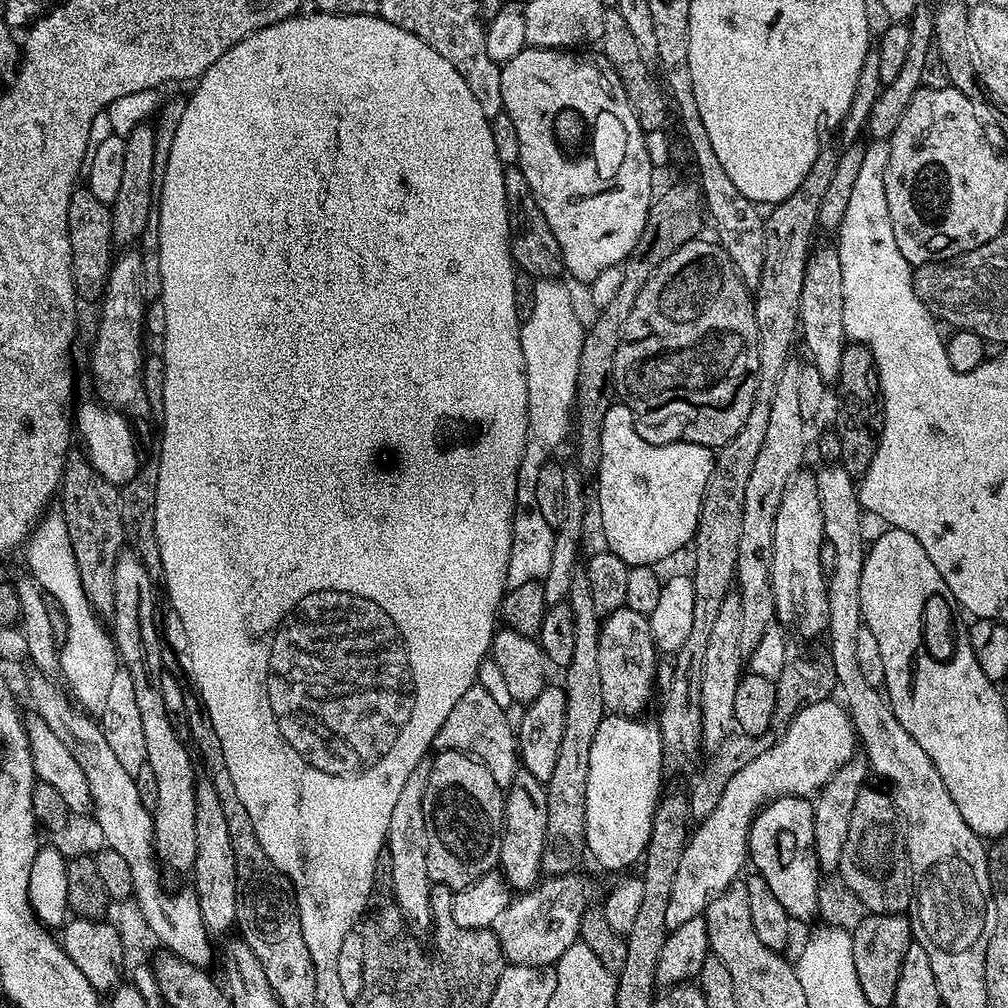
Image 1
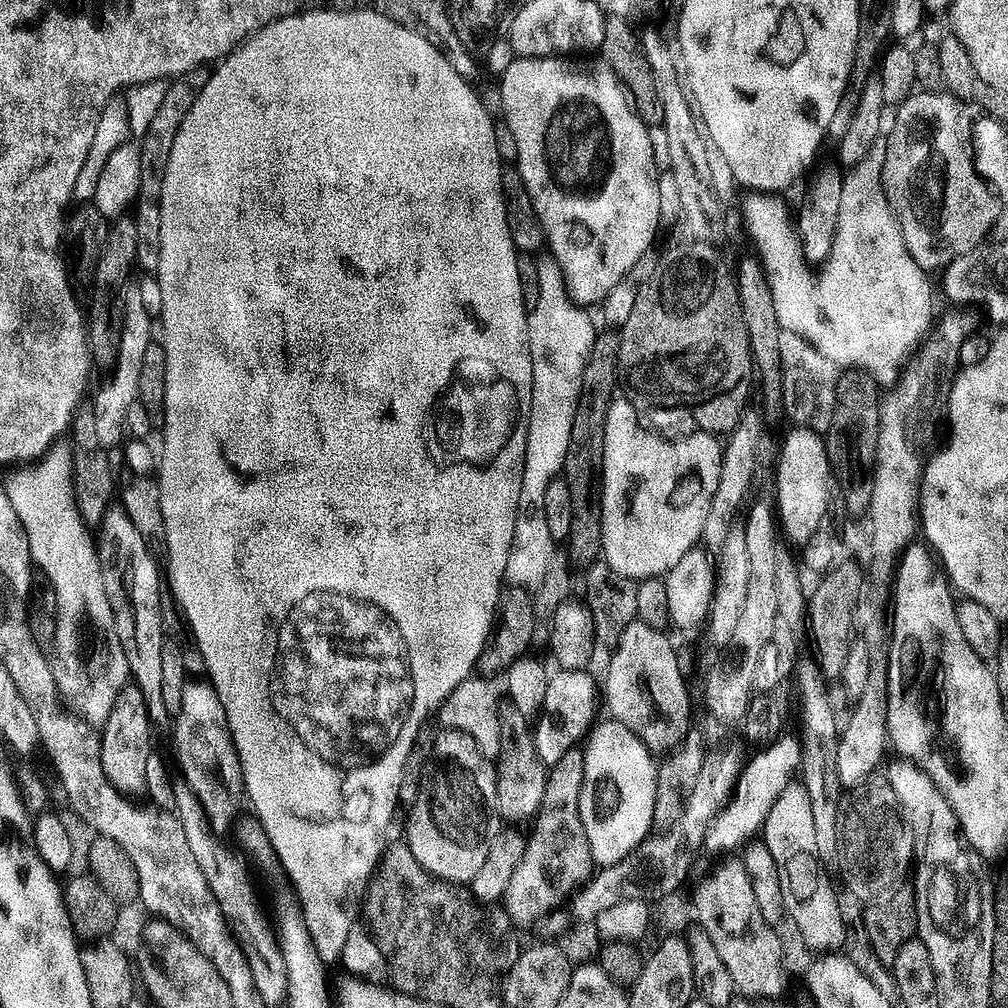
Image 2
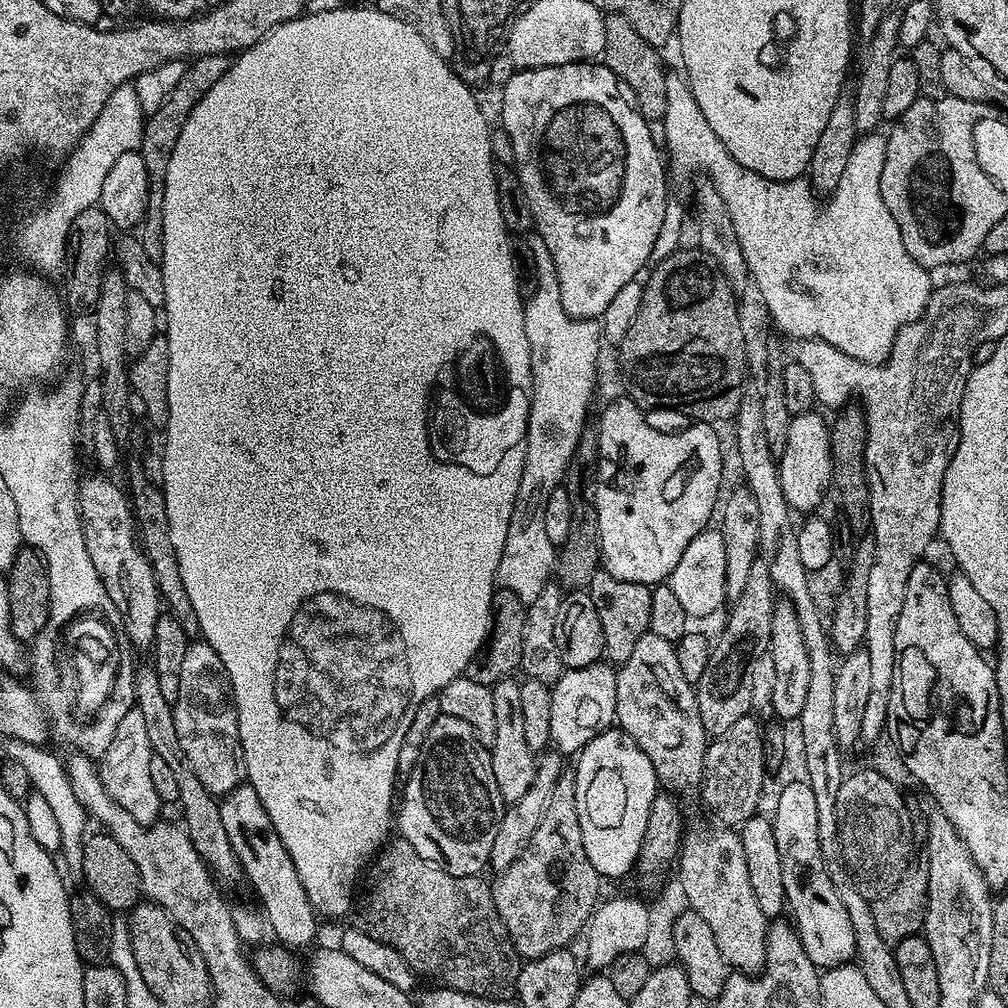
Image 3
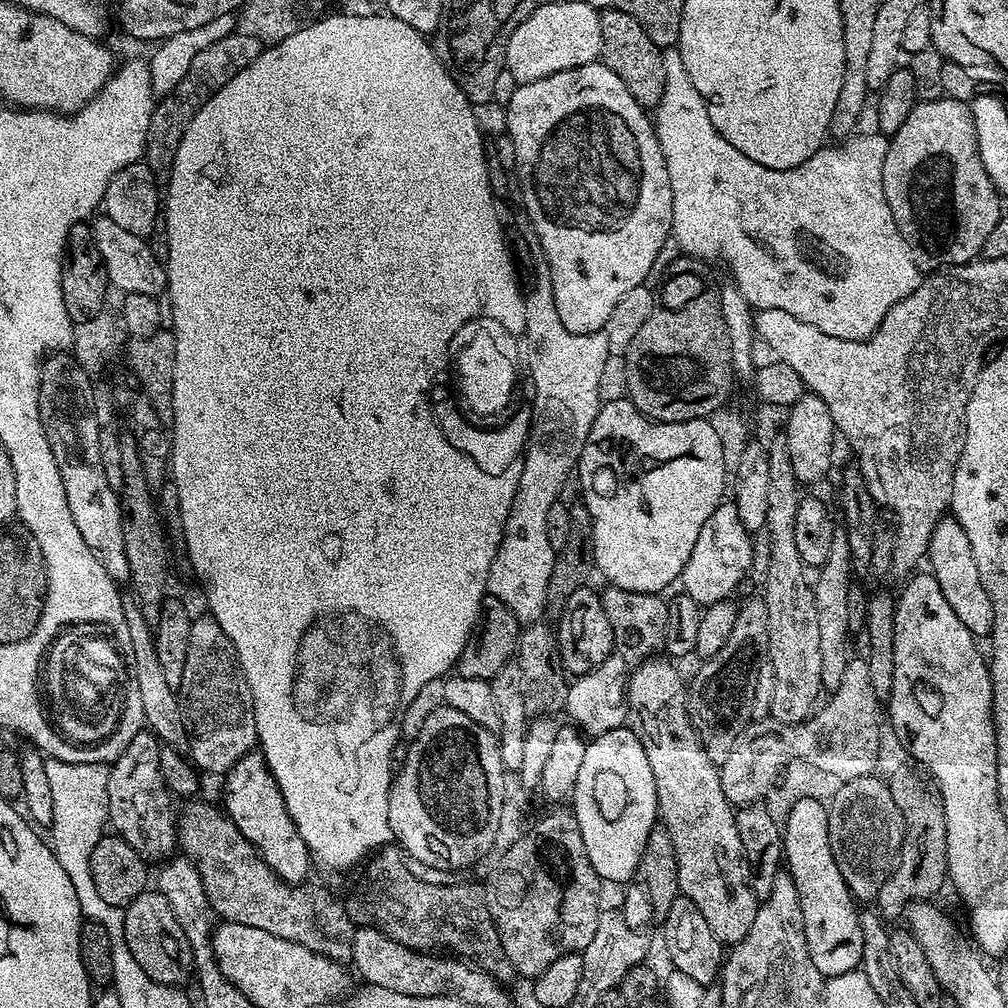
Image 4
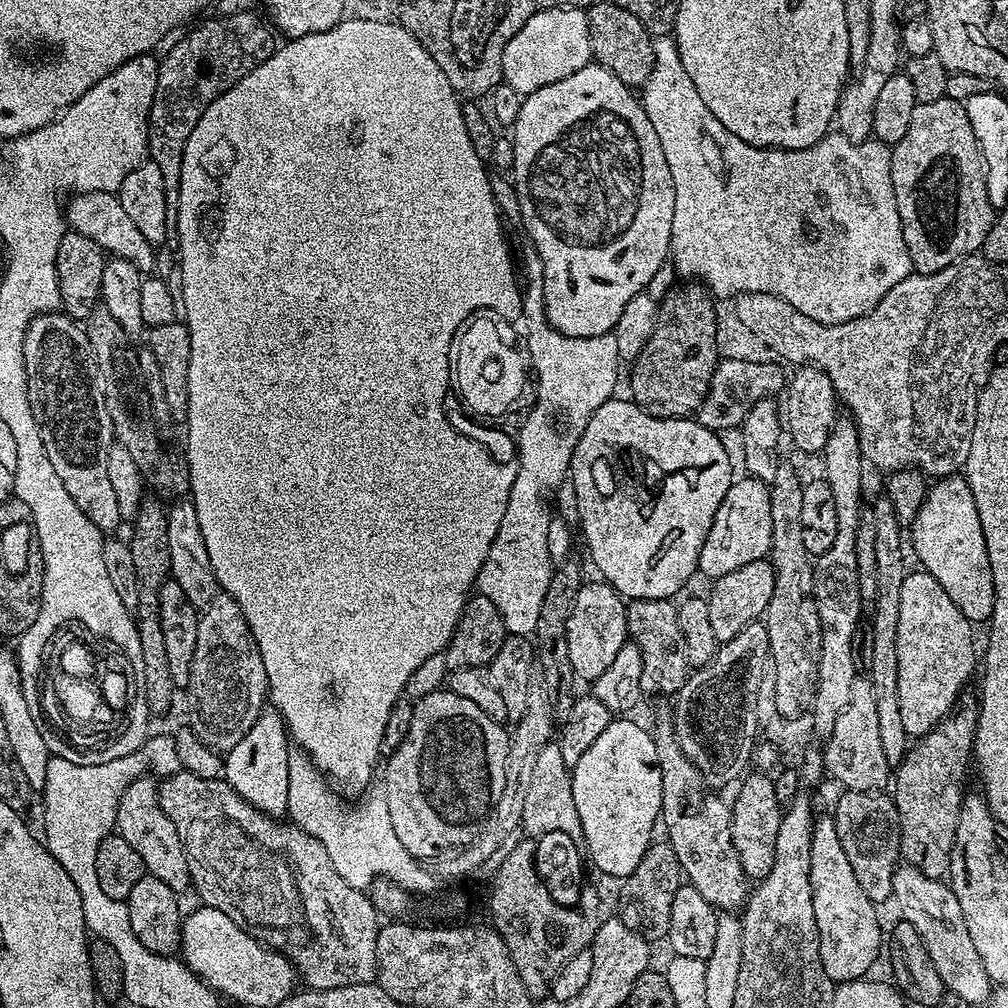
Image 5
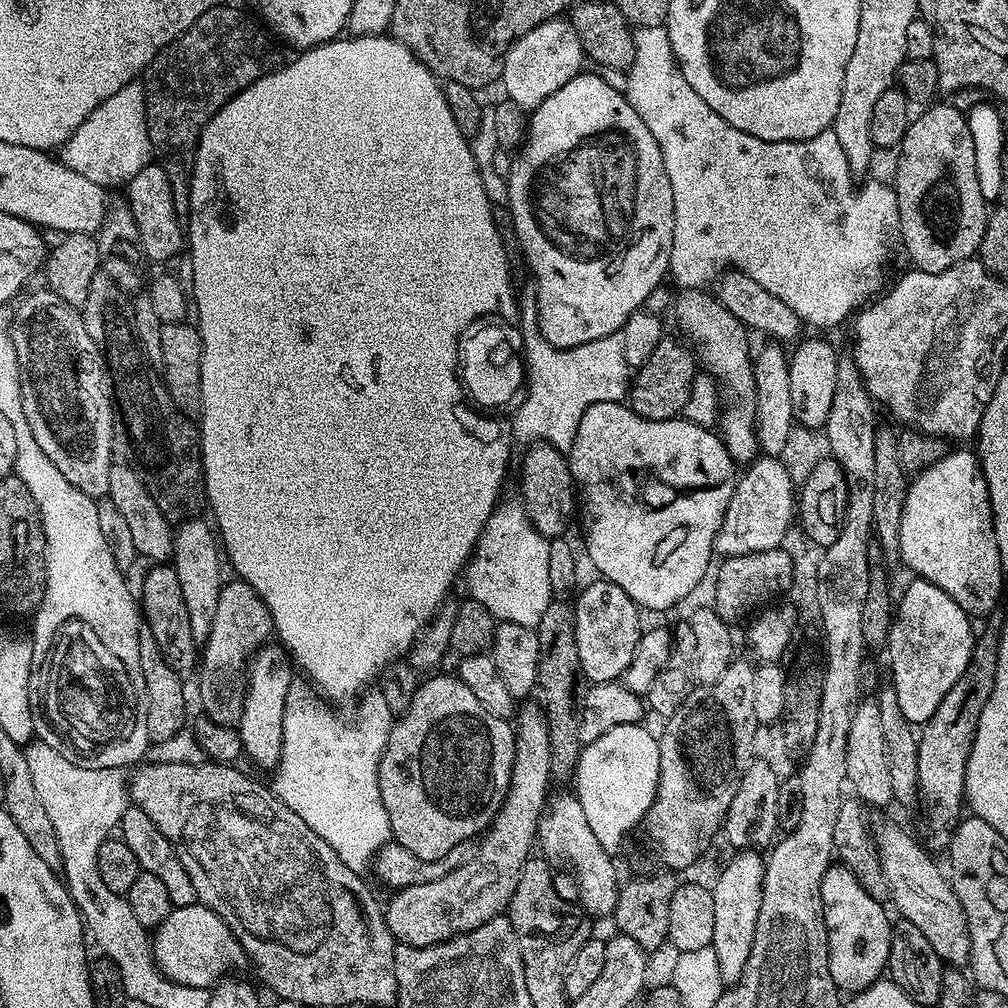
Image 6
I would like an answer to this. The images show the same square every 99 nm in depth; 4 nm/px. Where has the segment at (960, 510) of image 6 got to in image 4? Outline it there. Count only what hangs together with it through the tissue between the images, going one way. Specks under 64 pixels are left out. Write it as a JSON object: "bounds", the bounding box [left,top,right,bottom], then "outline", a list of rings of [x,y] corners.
{"bounds":[926,518,996,637],"outline":[[[945,518],[936,523],[928,543],[926,560],[932,563],[931,575],[935,576],[942,594],[946,594],[946,602],[950,602],[950,610],[958,614],[962,626],[966,626],[974,637],[991,637],[996,608],[990,606],[990,594],[986,594],[986,586],[982,586],[982,574],[978,574],[978,566],[970,550],[970,538],[966,538],[966,530],[962,530],[955,518]]]}

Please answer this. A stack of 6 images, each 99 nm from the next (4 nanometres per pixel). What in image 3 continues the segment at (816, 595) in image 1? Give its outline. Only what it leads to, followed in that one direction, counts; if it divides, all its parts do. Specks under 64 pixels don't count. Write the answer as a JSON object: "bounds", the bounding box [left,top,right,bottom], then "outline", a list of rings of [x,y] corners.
{"bounds":[778,410,832,513],"outline":[[[813,410],[792,417],[784,452],[778,458],[782,493],[789,507],[797,513],[815,513],[823,495],[832,487],[832,459],[828,437],[830,424],[818,412]]]}

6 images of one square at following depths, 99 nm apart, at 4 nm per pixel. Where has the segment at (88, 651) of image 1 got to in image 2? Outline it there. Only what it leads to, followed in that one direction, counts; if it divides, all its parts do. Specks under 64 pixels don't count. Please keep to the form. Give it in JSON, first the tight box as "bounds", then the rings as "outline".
{"bounds":[2,442,116,692],"outline":[[[58,442],[45,453],[39,463],[15,472],[18,473],[3,484],[2,491],[10,498],[20,525],[24,527],[33,565],[37,569],[44,568],[49,582],[52,583],[52,592],[56,595],[55,632],[50,647],[50,659],[52,673],[61,692],[68,690],[70,682],[74,686],[78,684],[74,682],[76,668],[80,676],[78,636],[88,636],[92,634],[92,630],[116,632],[114,624],[92,624],[114,622],[114,614],[110,610],[110,598],[106,598],[106,586],[102,582],[95,545],[91,537],[88,538],[89,531],[76,508],[69,445]]]}

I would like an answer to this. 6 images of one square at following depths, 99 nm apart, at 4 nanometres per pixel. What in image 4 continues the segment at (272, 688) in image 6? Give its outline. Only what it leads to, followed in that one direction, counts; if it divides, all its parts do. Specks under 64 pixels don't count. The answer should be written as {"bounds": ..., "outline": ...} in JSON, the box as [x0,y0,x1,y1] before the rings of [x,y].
{"bounds":[223,750,305,874],"outline":[[[259,750],[247,752],[241,760],[226,774],[228,780],[224,784],[223,811],[242,830],[242,834],[255,846],[257,852],[272,868],[280,874],[291,862],[292,856],[305,851],[302,838],[286,810],[286,802],[276,785],[276,779],[264,761],[264,755]]]}

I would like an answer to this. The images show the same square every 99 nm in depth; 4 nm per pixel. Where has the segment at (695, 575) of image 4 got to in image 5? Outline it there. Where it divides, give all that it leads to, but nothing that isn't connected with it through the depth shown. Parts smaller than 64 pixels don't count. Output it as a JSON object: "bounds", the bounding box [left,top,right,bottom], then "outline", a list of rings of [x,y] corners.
{"bounds":[698,475,770,578],"outline":[[[745,475],[743,479],[733,479],[730,490],[726,490],[726,498],[722,498],[722,506],[718,506],[718,514],[714,514],[710,534],[706,534],[706,542],[702,546],[698,568],[703,575],[711,578],[729,574],[755,560],[765,559],[770,550],[768,484],[750,475]]]}

